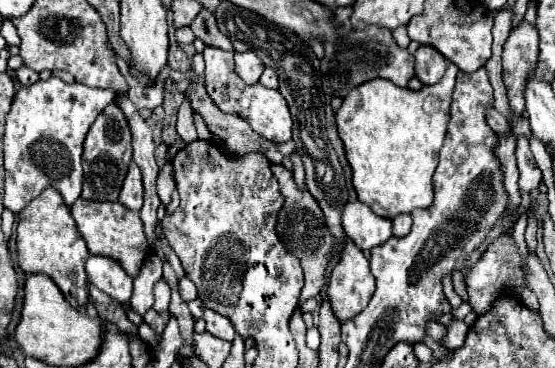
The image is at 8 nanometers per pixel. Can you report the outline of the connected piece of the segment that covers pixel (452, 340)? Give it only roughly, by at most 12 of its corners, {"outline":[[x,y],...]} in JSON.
{"outline":[[454,320],[448,326],[448,336],[442,346],[450,350],[466,342],[470,328],[464,320]]}

